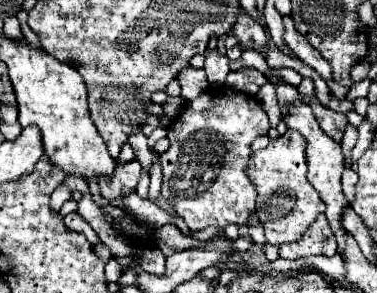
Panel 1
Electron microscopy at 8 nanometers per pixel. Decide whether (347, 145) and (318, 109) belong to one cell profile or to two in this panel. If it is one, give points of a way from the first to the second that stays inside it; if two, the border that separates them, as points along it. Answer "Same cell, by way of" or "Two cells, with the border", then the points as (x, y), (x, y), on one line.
Two cells, with the border (341, 143), (348, 123)

